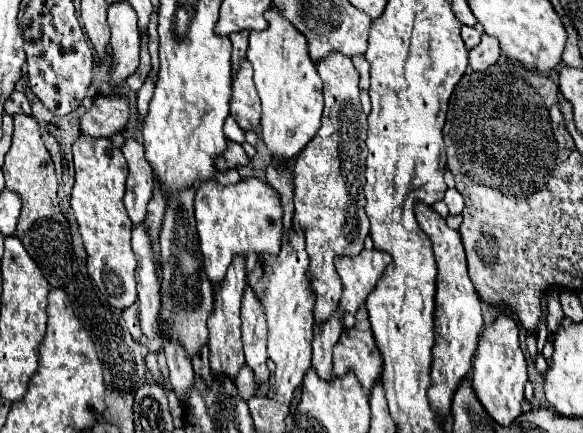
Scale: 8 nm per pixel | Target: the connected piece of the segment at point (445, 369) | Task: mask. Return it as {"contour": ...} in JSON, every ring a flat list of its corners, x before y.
{"contour":[[425,202,415,204,415,216,421,230,433,242,433,252,437,260,437,292,435,292,435,344,433,344,433,362,431,362,431,386,429,402,439,416,447,416,451,408,453,392,457,390,463,376,471,370,471,360,477,350,477,342,483,330,481,300,473,288,473,282,467,272,465,250,457,230,451,230,433,206]]}

